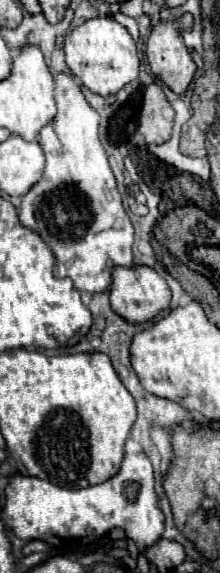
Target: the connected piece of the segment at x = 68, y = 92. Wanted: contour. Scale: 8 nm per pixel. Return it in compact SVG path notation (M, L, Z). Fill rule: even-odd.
M59 74L55 78L55 102L57 102L57 114L39 134L39 144L47 158L45 172L43 172L43 178L29 190L29 194L25 194L21 202L19 220L27 228L35 230L51 246L57 258L57 264L55 264L57 278L69 276L75 282L75 288L79 292L97 294L97 292L109 290L113 268L133 266L133 252L131 252L133 224L125 214L121 196L117 192L115 176L107 162L107 154L97 138L99 114L83 98L75 80L65 74Z

